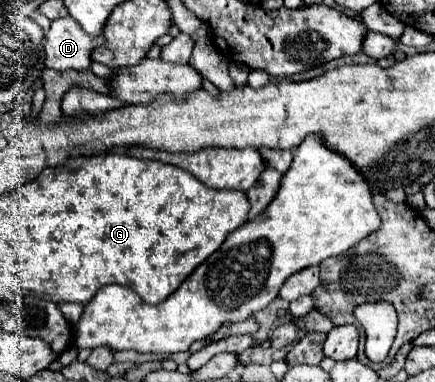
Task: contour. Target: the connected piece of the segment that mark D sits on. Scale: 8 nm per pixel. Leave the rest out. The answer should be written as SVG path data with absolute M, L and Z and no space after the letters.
M71 17L51 21L43 37L45 65L57 71L85 71L91 65L91 51L103 45L103 35L87 35Z

